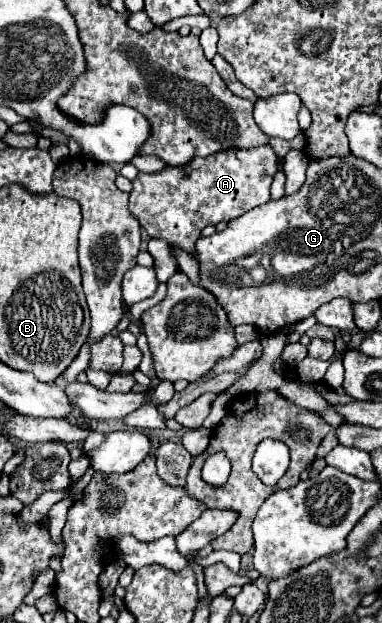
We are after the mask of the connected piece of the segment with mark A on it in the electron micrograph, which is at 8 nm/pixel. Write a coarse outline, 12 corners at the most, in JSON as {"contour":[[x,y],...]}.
{"contour":[[266,144],[132,180],[150,238],[192,254],[202,228],[270,200]]}

